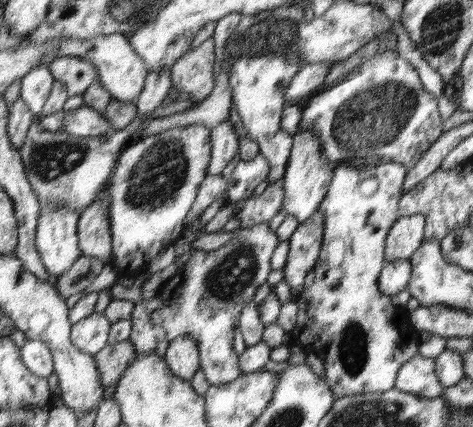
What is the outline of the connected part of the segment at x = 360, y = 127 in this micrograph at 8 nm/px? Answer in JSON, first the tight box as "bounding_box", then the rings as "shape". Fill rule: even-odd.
{"bounding_box":[297,49,444,169],"shape":[[[396,49],[373,56],[345,74],[340,84],[324,90],[320,95],[311,95],[308,105],[302,110],[297,132],[308,129],[316,133],[329,161],[338,162],[360,156],[371,157],[374,161],[390,159],[390,162],[406,165],[407,169],[414,168],[418,160],[422,160],[425,152],[440,138],[444,123],[438,114],[436,98],[427,91],[424,92],[418,74],[416,67],[400,58]]]}

